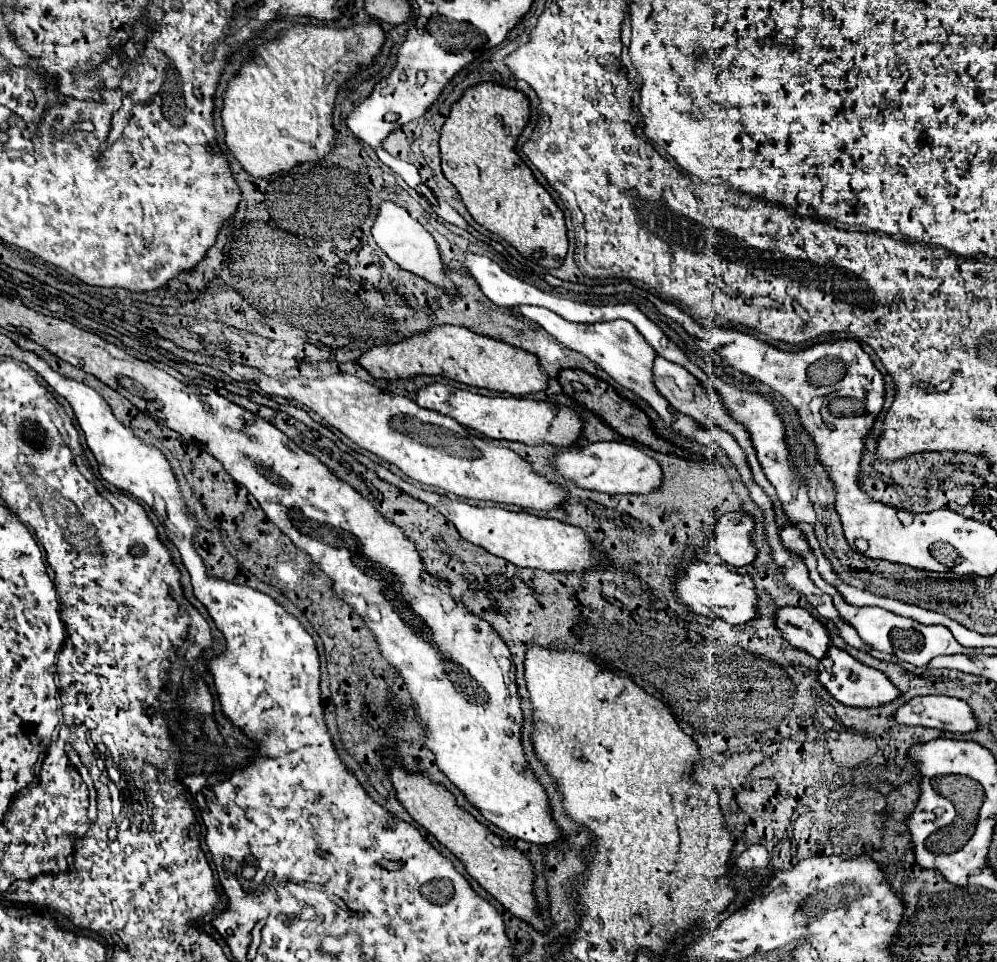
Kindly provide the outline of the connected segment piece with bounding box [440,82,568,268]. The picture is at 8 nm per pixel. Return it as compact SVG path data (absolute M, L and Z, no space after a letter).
M478 84L452 106L440 134L444 176L460 192L472 218L542 268L560 268L568 250L564 214L516 154L516 140L530 120L530 100L520 90Z

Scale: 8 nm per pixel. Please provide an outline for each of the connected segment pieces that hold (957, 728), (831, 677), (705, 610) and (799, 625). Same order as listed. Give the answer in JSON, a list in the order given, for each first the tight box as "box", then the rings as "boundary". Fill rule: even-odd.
[{"box":[894,696,978,734],"boundary":[[[922,696],[904,704],[894,718],[900,724],[928,726],[946,732],[968,734],[978,730],[978,720],[972,708],[960,700],[950,696]]]},{"box":[820,650,902,708],"boundary":[[[840,650],[840,660],[822,660],[820,662],[820,682],[826,686],[826,690],[844,706],[858,706],[858,708],[874,708],[874,706],[884,706],[892,700],[896,700],[902,692],[876,668],[864,666],[856,658],[852,658],[848,652]],[[850,674],[858,674],[858,680],[852,680]]]},{"box":[676,562,758,624],"boundary":[[[692,562],[684,568],[684,574],[676,582],[676,594],[682,604],[686,604],[692,612],[710,616],[710,610],[730,624],[744,624],[758,616],[758,592],[756,584],[750,576],[740,576],[730,572],[726,564],[710,566],[706,562]]]},{"box":[776,608,830,660],"boundary":[[[782,608],[776,614],[776,628],[780,628],[782,636],[796,648],[806,650],[818,660],[826,658],[830,648],[830,634],[824,624],[814,618],[804,608]]]}]

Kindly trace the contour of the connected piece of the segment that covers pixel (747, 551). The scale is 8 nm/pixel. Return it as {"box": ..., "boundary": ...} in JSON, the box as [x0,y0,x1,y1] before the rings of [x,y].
{"box":[712,512,758,566],"boundary":[[[728,512],[716,524],[716,538],[712,540],[712,548],[722,558],[722,562],[730,566],[746,566],[750,564],[758,550],[752,544],[754,518],[746,512]]]}

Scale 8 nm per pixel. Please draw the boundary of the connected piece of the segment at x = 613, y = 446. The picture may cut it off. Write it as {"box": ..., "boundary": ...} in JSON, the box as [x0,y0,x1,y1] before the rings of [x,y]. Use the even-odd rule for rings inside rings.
{"box":[552,442,664,494],"boundary":[[[596,442],[586,448],[564,448],[558,450],[552,466],[560,476],[574,480],[580,488],[608,494],[650,494],[656,492],[664,480],[660,464],[640,448],[626,442]]]}

